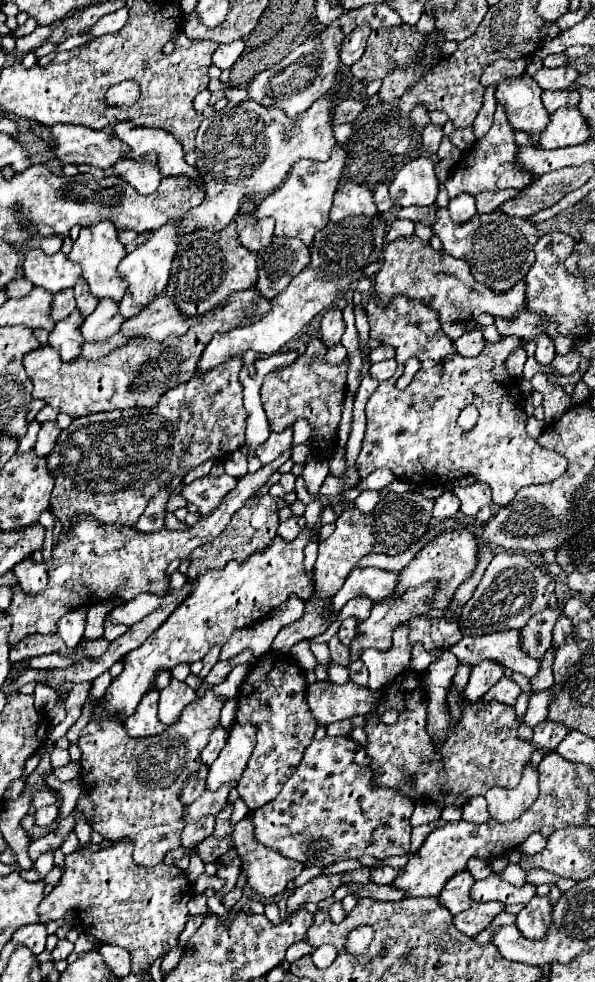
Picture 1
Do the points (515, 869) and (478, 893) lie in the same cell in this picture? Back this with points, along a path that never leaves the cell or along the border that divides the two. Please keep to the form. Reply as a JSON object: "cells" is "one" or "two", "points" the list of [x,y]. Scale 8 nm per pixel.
{"cells":"two","points":[[496,874],[503,881],[507,881],[507,883],[517,887],[522,887],[524,883],[529,882]]}

